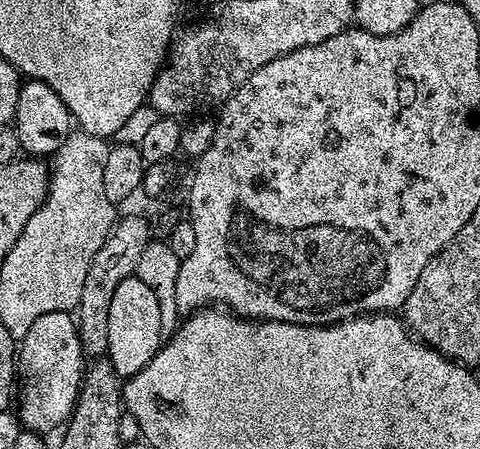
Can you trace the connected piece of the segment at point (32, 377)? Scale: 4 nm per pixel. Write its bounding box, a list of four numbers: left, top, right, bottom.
[18,311,86,433]

